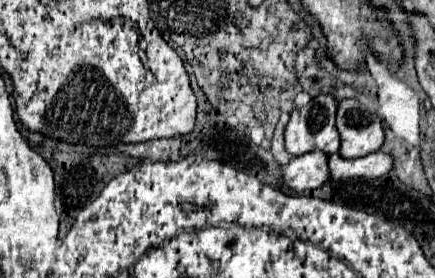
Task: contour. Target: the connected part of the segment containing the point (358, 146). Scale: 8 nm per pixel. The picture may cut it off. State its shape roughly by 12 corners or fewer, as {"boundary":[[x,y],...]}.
{"boundary":[[354,98],[340,104],[336,126],[344,158],[384,144],[382,120]]}

